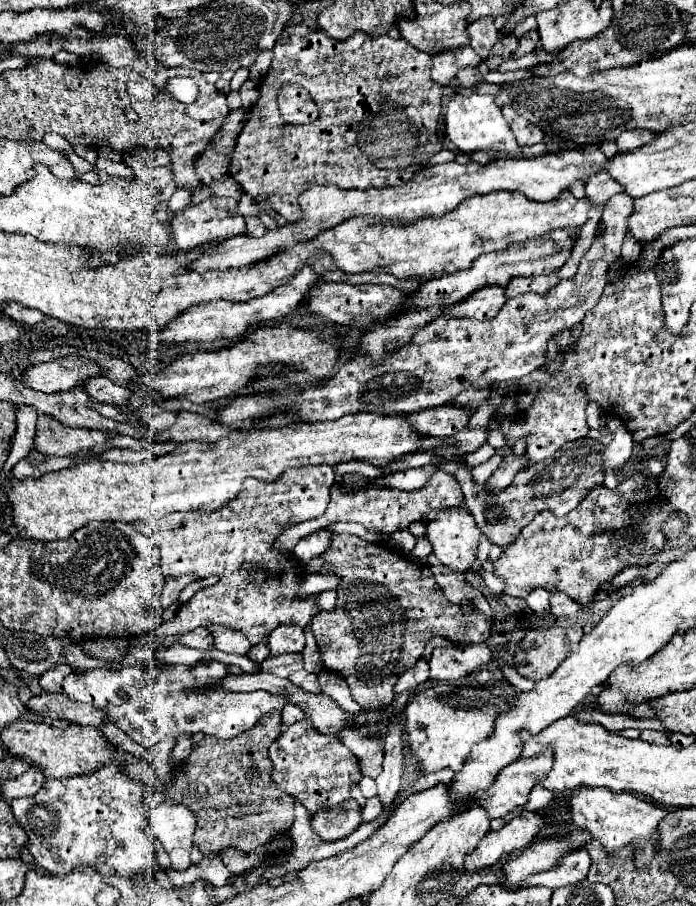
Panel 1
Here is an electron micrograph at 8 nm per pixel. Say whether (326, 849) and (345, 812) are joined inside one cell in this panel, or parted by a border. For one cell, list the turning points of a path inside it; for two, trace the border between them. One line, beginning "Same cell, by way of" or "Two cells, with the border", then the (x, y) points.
Two cells, with the border (312, 815), (312, 829), (314, 829), (315, 834), (318, 834), (323, 842), (345, 839), (357, 830), (361, 824)

